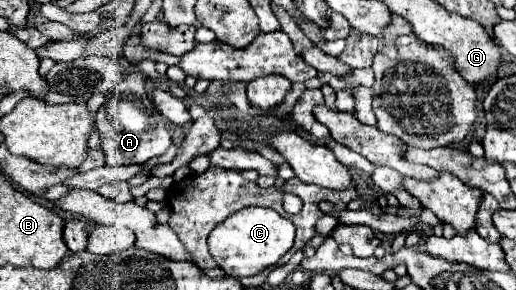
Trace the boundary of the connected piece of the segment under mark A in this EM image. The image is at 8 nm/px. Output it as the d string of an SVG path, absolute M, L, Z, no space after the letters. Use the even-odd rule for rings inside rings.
M134 104L132 106L132 120L128 114L122 114L122 112L124 110L116 110L112 114L112 112L108 112L106 106L102 106L94 118L108 166L144 164L146 160L150 160L154 156L162 156L172 146L172 138L166 130L164 118L158 114L158 110L154 110L154 106L136 106Z

